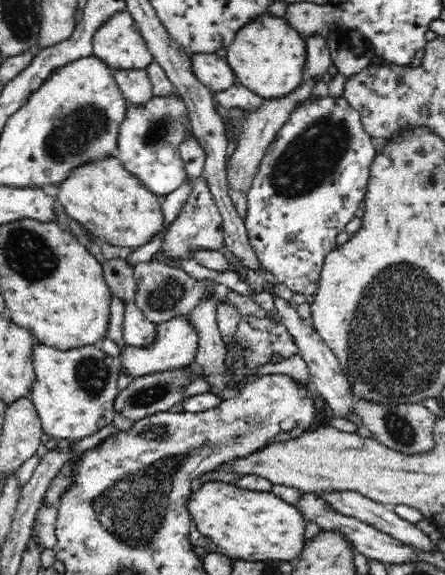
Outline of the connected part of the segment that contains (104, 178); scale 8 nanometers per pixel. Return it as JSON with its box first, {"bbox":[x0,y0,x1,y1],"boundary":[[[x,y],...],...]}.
{"bbox":[56,156,164,249],"boundary":[[[109,156],[107,161],[95,161],[95,165],[83,164],[83,169],[75,169],[67,181],[59,182],[57,187],[56,201],[60,208],[65,210],[79,224],[83,225],[94,239],[109,245],[117,245],[124,249],[137,249],[153,240],[164,226],[164,217],[160,206],[159,197],[151,193],[140,181],[129,173],[120,159]]]}

